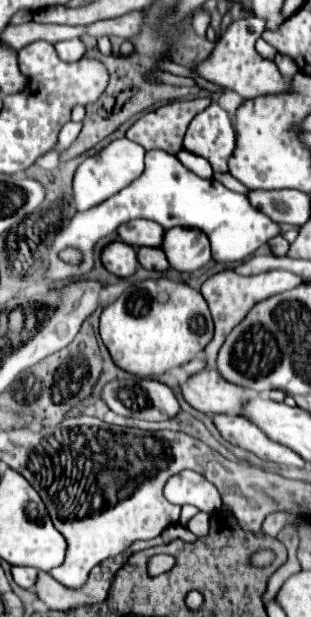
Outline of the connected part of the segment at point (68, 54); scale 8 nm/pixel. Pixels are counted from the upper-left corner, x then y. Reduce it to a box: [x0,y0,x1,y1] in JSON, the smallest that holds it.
[54,39,86,61]

